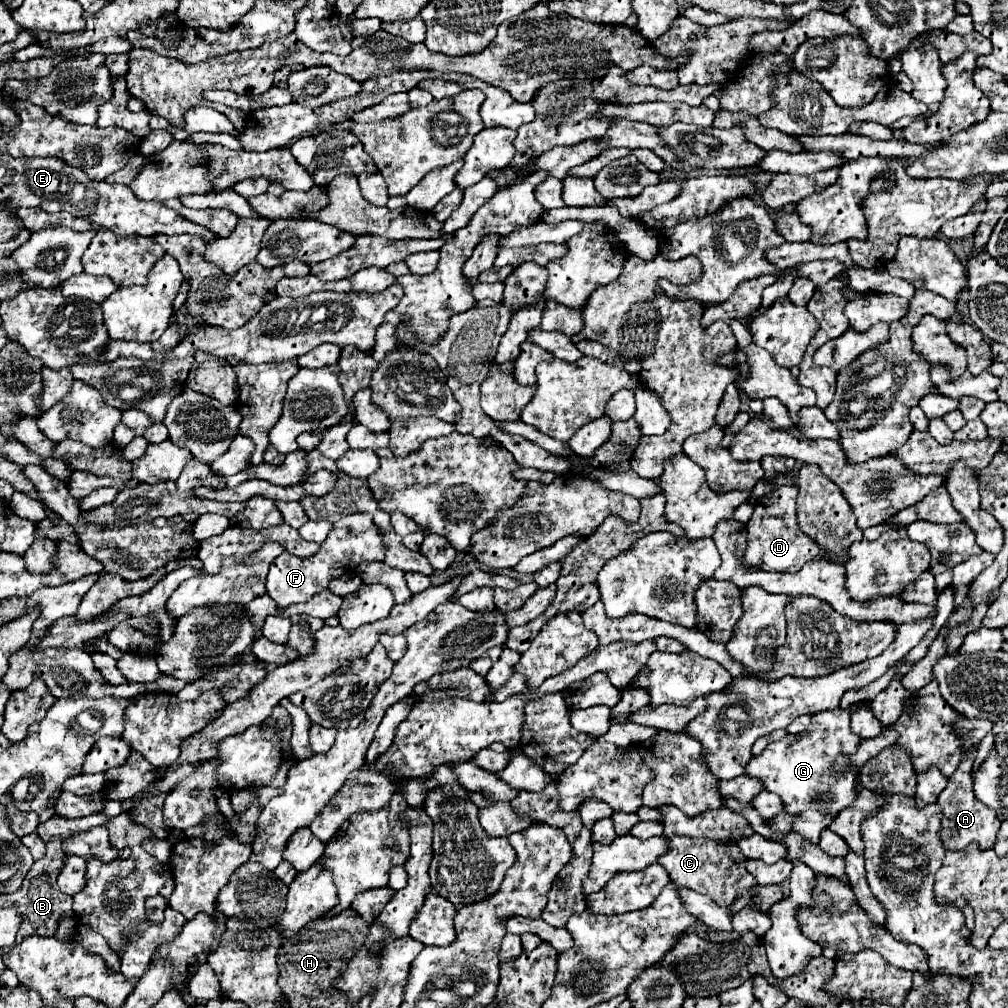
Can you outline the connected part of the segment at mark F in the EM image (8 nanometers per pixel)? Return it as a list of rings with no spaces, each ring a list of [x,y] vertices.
[[[350,514],[332,524],[328,538],[320,544],[320,550],[310,558],[298,558],[282,552],[272,564],[266,578],[266,590],[274,600],[284,600],[284,608],[296,602],[306,602],[314,594],[328,588],[334,578],[354,572],[358,562],[364,560],[384,560],[384,546],[368,514]]]

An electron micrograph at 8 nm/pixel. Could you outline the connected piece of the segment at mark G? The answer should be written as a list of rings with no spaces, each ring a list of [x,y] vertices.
[[[842,708],[828,710],[814,714],[802,734],[788,734],[784,740],[768,744],[760,756],[754,756],[746,764],[746,774],[758,778],[768,792],[778,794],[786,812],[800,814],[794,822],[794,832],[818,844],[820,832],[830,824],[830,818],[856,798],[856,772],[832,774],[830,766],[838,754],[854,752],[858,742],[860,738],[850,730],[850,712]]]

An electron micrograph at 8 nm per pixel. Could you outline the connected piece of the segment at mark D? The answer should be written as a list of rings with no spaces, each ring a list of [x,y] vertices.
[[[782,484],[774,492],[760,498],[754,506],[754,514],[746,524],[748,530],[748,548],[744,554],[746,566],[762,568],[766,572],[796,572],[808,560],[818,554],[818,546],[798,528],[796,524],[796,498],[798,490],[794,486]]]

